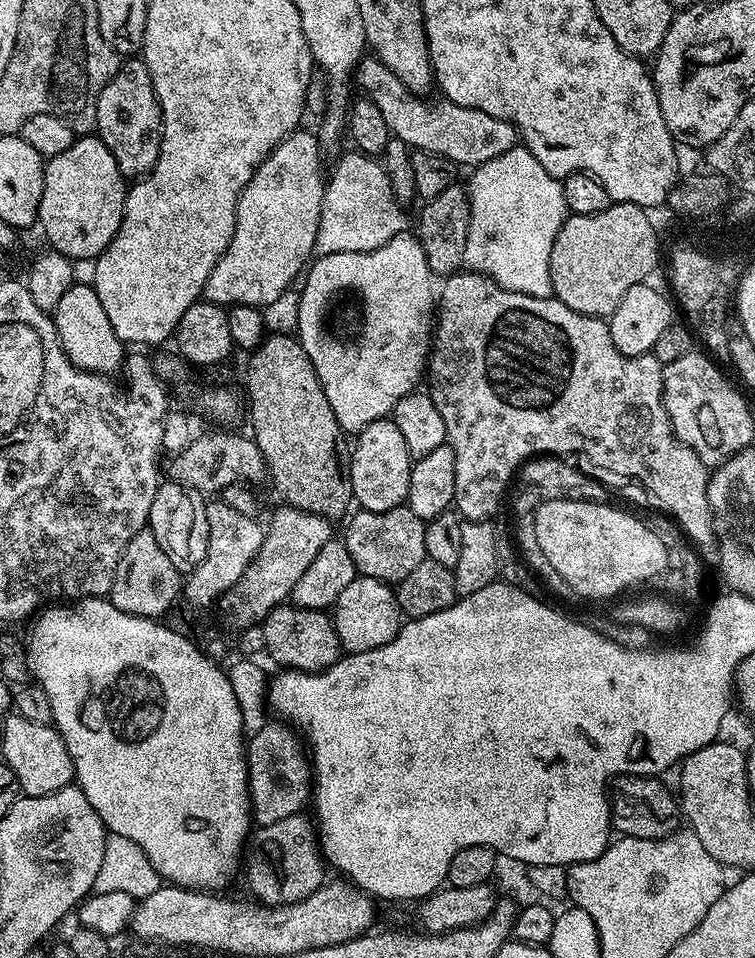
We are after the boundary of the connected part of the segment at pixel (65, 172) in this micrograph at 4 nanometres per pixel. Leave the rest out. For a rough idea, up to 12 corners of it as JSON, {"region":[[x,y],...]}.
{"region":[[99,135],[44,166],[38,224],[73,262],[122,222],[126,178]]}

